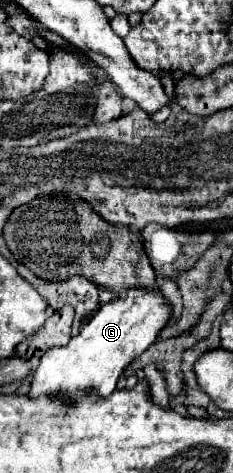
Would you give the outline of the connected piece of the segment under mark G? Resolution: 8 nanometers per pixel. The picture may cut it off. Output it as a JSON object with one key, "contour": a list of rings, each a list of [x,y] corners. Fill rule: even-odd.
{"contour":[[[134,288],[132,292],[124,294],[126,296],[104,304],[80,330],[80,334],[70,338],[66,346],[52,348],[42,356],[28,396],[62,394],[80,398],[94,388],[102,398],[106,398],[114,392],[122,370],[158,338],[160,330],[170,322],[172,316],[172,304],[160,290],[144,292],[144,288]]]}

